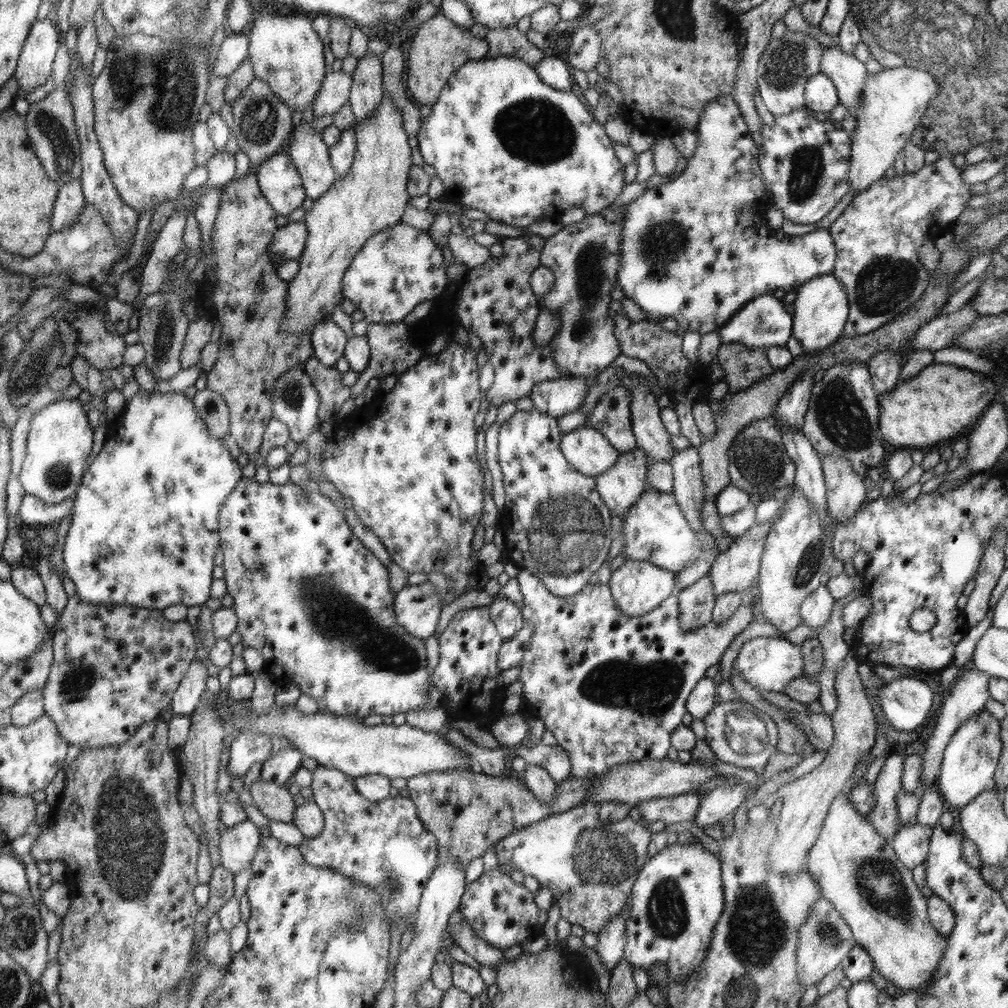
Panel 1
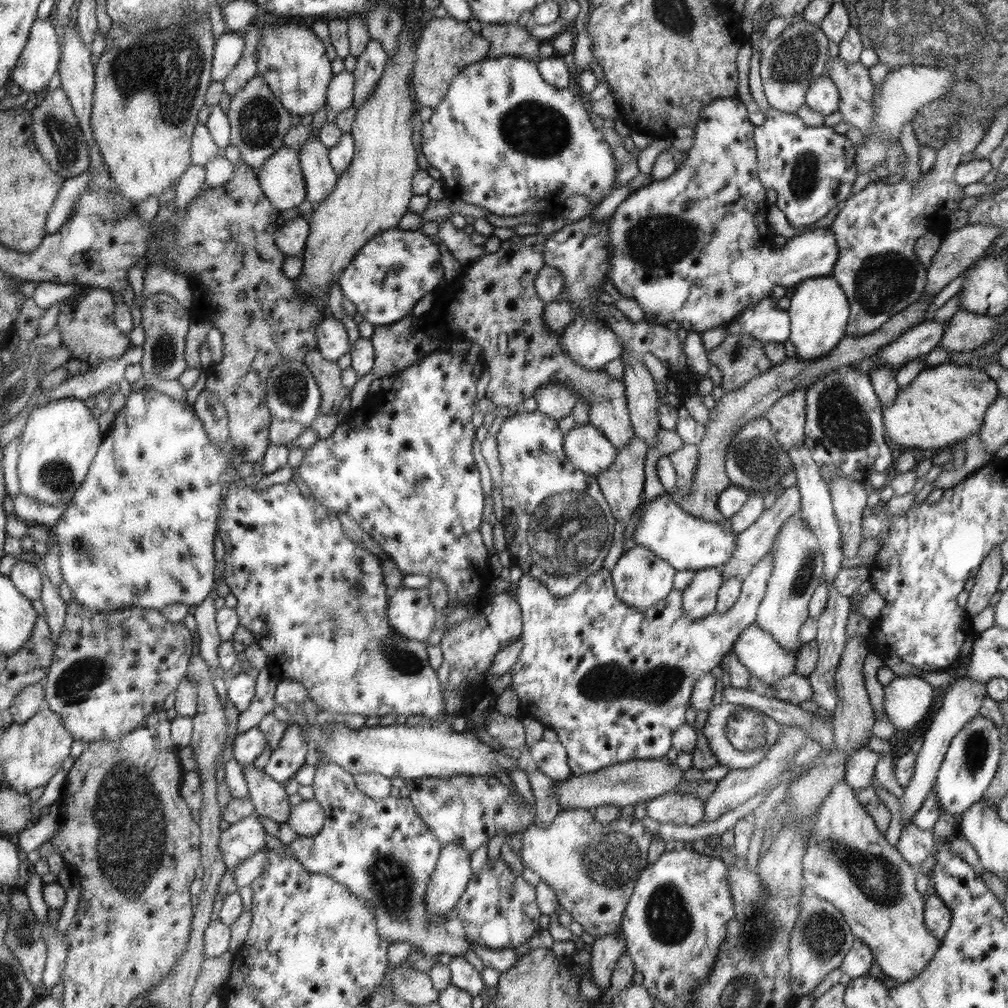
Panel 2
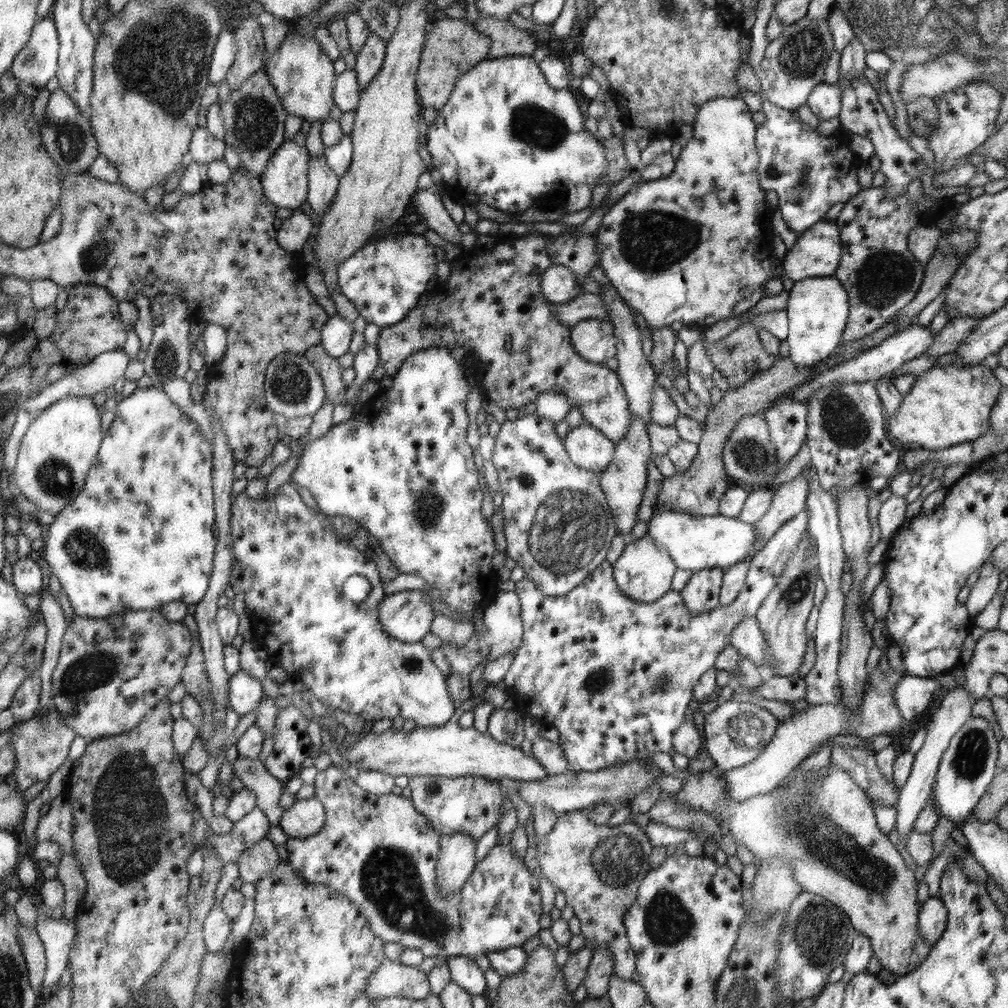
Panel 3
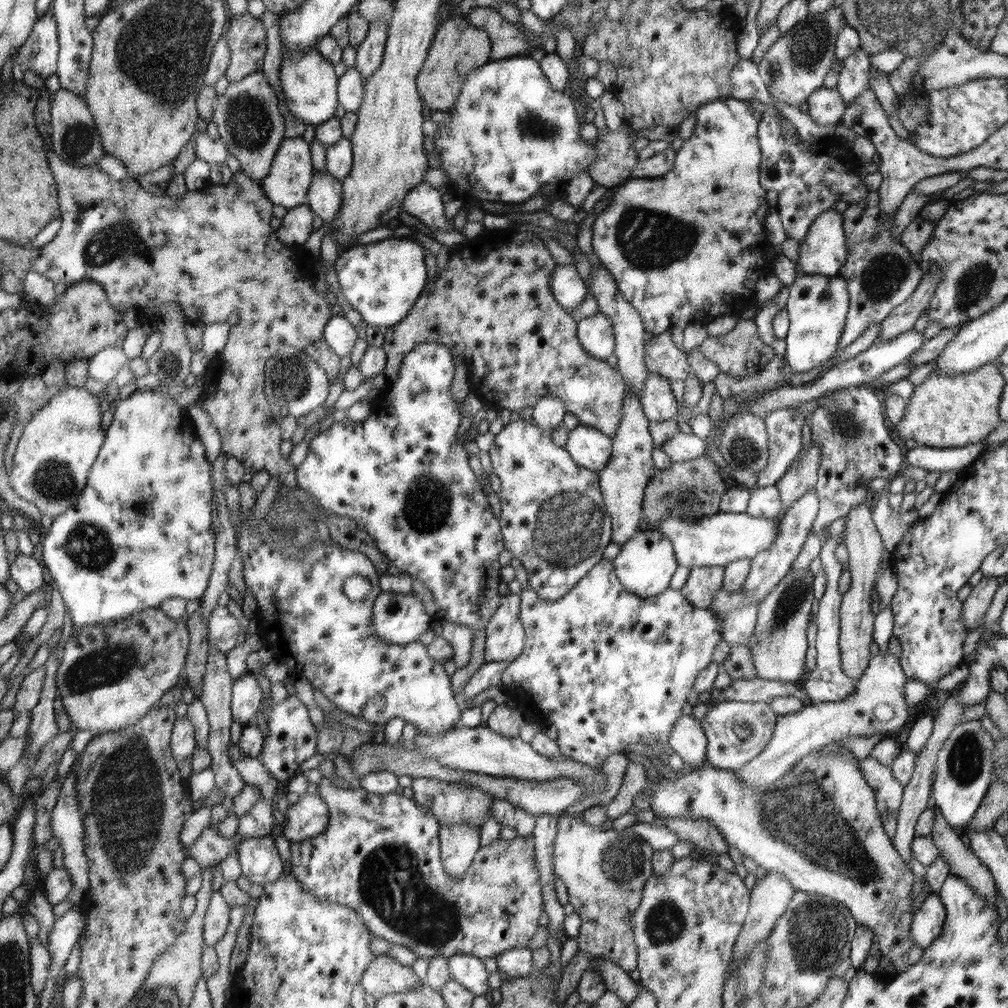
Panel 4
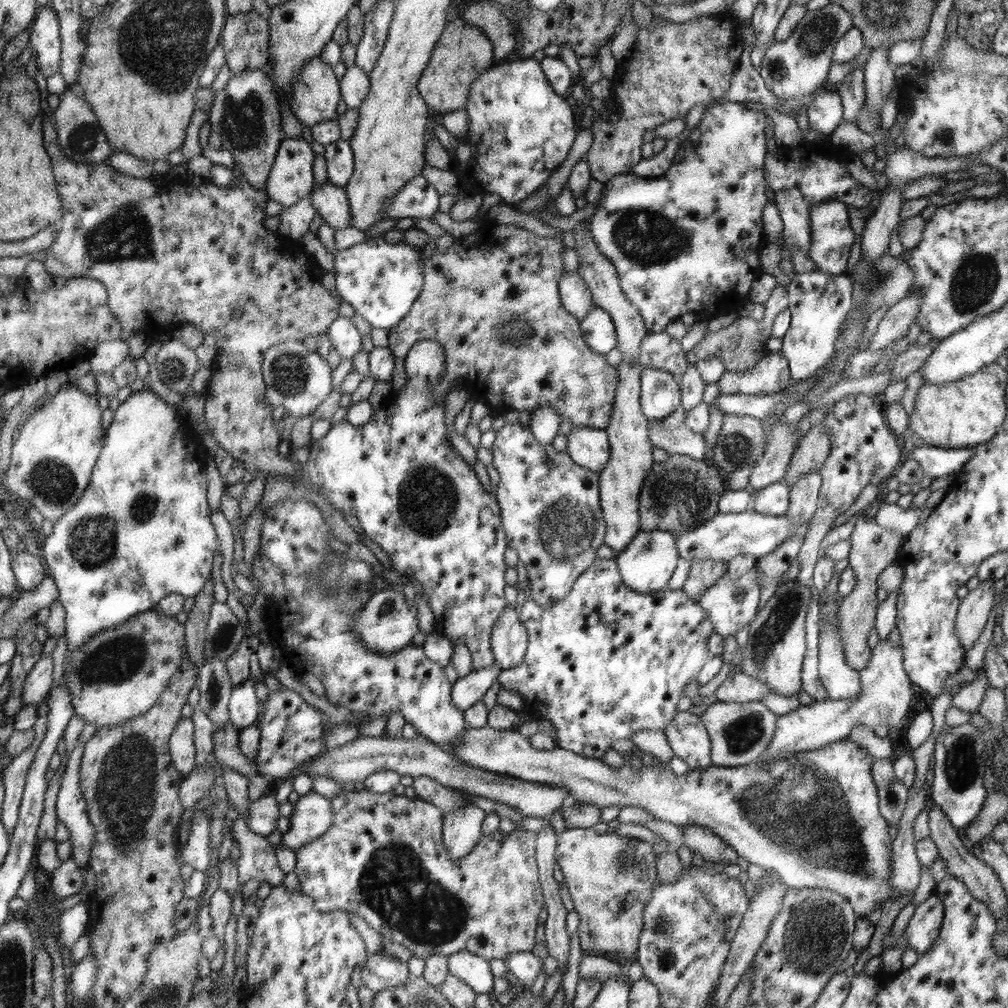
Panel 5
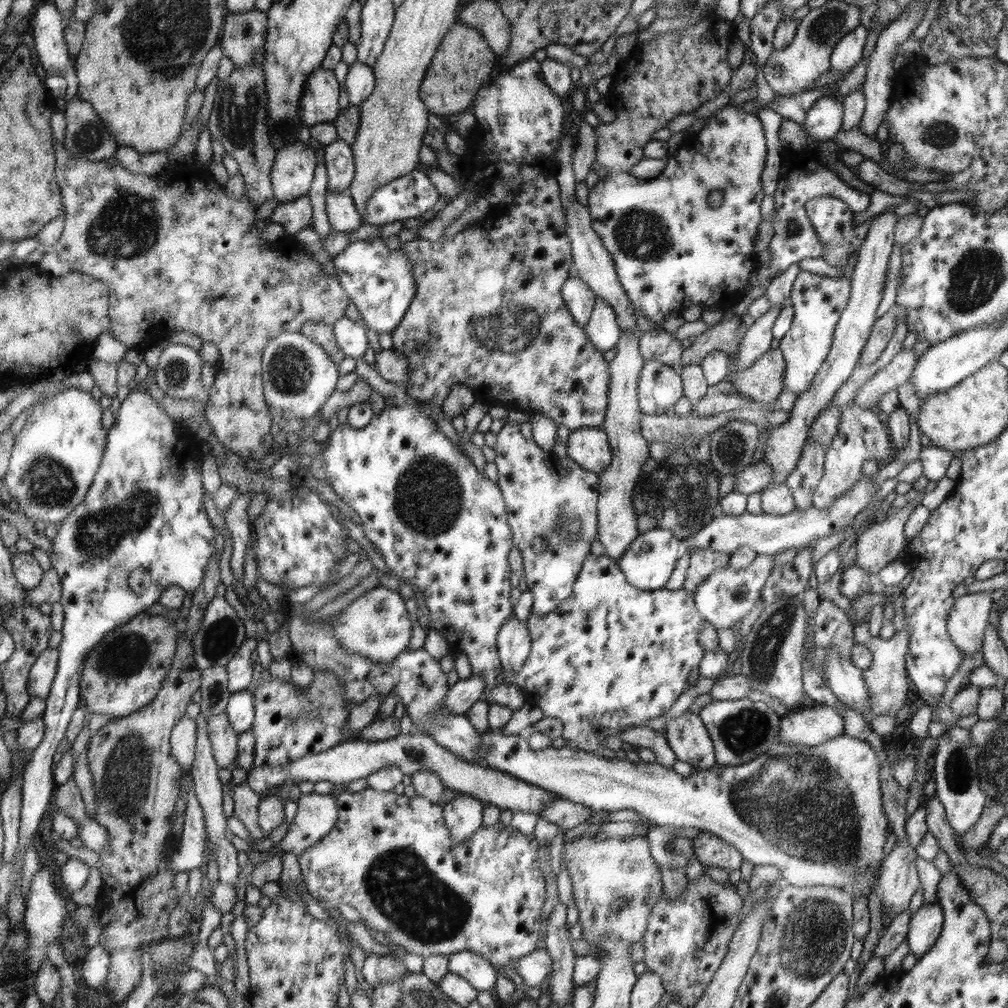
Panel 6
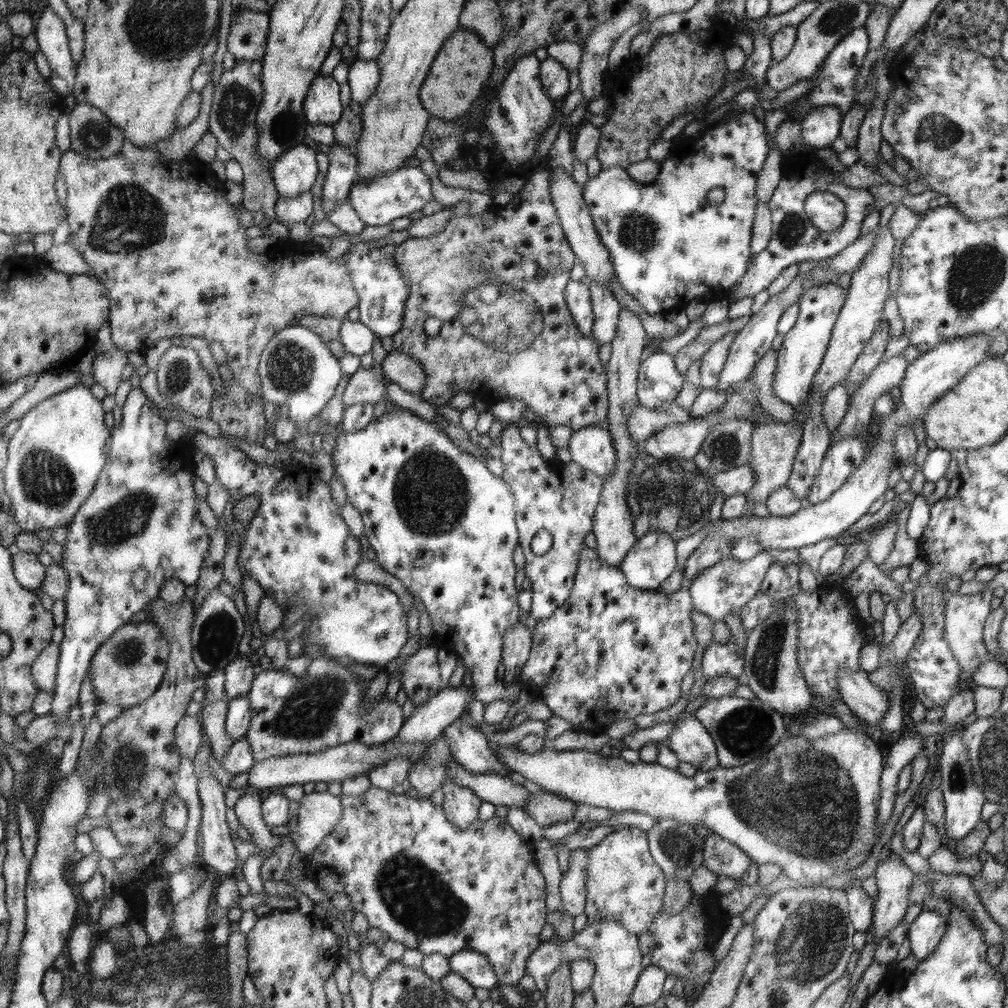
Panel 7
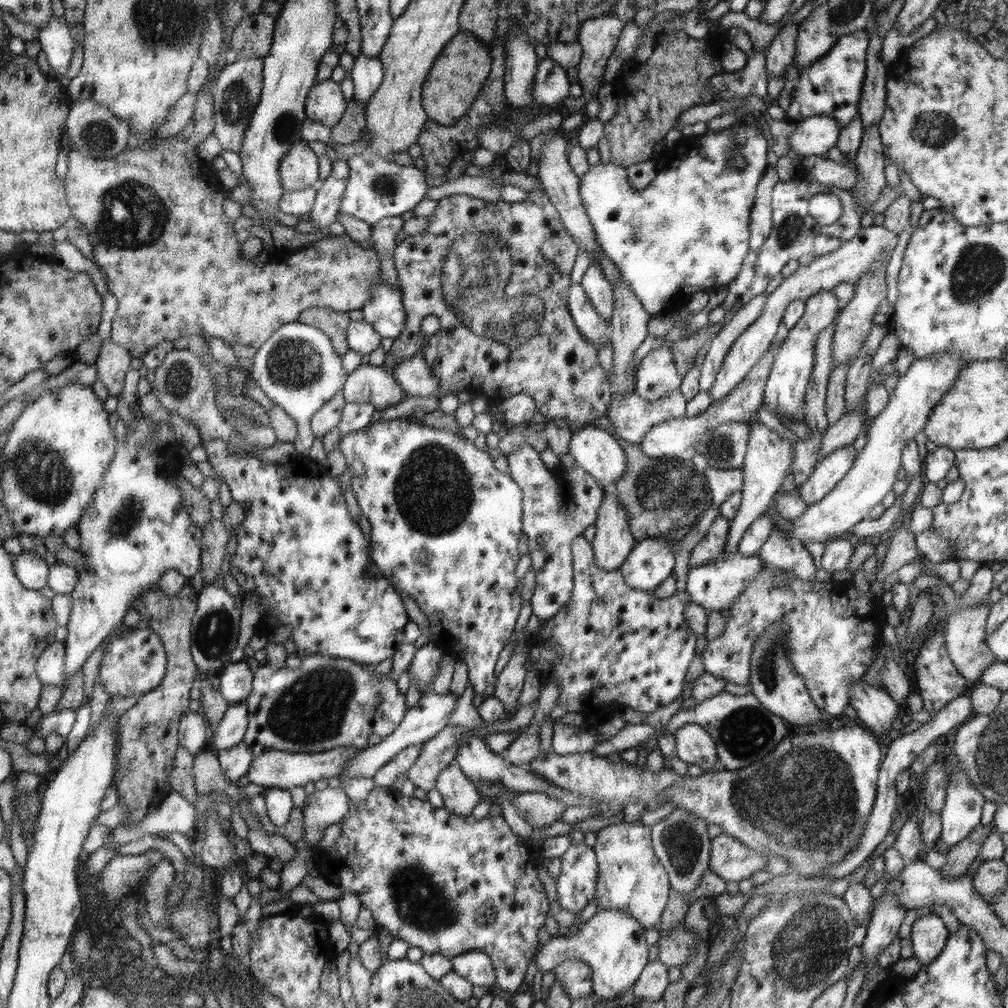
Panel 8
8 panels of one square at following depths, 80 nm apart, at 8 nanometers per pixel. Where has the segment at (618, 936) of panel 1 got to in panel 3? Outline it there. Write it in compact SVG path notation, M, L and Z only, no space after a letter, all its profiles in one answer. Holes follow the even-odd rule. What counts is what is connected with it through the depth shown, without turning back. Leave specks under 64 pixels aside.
M606 948L594 950L586 979L583 981L588 998L597 999L607 994L613 969L612 954Z

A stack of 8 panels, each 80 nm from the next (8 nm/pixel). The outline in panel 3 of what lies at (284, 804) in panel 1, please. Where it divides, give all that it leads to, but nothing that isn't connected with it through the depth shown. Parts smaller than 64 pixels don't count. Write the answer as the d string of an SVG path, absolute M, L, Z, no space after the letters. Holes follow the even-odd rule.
M238 756L234 762L233 772L244 787L256 795L256 804L267 817L271 825L278 825L285 809L280 805L280 796L284 783L272 776L259 760Z

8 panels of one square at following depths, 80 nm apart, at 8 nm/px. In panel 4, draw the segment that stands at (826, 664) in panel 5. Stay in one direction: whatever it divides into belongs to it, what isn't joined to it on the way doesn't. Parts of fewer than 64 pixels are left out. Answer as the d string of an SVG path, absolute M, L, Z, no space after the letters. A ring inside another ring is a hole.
M822 536L822 549L819 553L820 560L816 564L823 568L827 583L822 599L818 600L818 614L816 614L816 642L817 650L816 666L812 669L809 677L805 679L804 688L811 703L838 702L843 701L847 696L856 690L856 680L846 676L841 669L841 650L839 649L839 628L840 628L840 606L843 594L839 589L839 580L843 571L843 564L836 556L839 541L837 536Z

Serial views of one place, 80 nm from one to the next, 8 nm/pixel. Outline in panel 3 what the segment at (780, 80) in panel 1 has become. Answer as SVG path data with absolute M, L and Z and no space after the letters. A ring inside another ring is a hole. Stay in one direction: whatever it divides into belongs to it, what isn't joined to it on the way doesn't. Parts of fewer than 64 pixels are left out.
M830 16L826 17L826 19L812 20L808 17L805 17L800 20L796 20L796 22L792 22L792 24L785 26L784 31L779 38L776 38L776 40L769 42L768 47L765 50L764 58L762 58L760 65L758 65L755 71L757 72L757 76L759 77L764 98L768 99L772 104L775 104L776 106L779 106L780 108L783 108L787 111L795 111L799 106L804 106L804 104L807 104L807 100L810 96L810 93L812 92L812 89L816 87L817 84L824 82L824 71L827 68L832 51L835 50L832 33L830 33L830 23L828 23L828 18L830 18Z

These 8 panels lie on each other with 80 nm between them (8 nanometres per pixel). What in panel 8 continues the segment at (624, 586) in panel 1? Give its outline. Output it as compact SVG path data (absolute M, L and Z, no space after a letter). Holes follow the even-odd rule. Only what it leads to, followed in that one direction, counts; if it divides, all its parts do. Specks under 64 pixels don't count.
M646 538L628 553L628 558L620 565L619 571L630 588L652 592L674 574L674 555L666 540Z

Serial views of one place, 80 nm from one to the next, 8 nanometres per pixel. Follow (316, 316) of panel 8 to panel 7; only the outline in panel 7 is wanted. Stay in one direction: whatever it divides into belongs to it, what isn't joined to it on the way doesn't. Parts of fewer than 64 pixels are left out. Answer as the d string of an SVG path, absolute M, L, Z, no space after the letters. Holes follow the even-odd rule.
M306 315L300 319L299 325L311 329L318 333L320 337L329 345L331 351L339 358L344 358L347 349L344 348L340 330L344 324L342 318L332 318L331 316Z

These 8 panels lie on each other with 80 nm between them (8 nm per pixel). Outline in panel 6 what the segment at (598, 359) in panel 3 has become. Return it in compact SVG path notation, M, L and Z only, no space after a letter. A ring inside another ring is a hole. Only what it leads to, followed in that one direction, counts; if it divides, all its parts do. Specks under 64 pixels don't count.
M601 298L595 299L592 314L583 329L590 342L602 353L616 347L621 337L614 309Z

